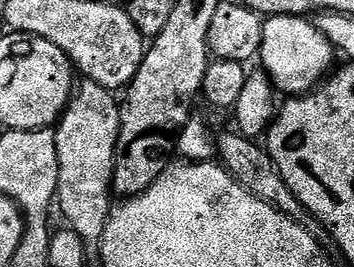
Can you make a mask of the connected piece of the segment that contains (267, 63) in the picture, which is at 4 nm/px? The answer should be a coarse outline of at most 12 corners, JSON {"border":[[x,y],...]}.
{"border":[[264,23],[261,67],[279,93],[318,87],[336,59],[317,23]]}

